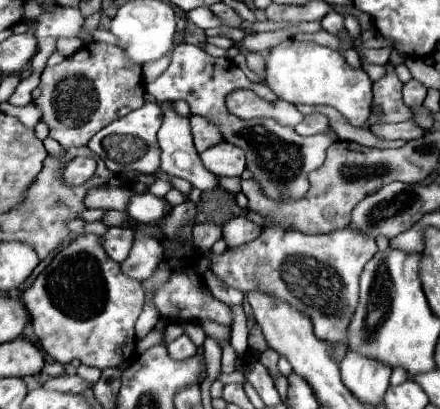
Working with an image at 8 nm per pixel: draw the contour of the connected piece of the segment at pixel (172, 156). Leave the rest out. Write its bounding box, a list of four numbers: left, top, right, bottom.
[157,109,217,191]

